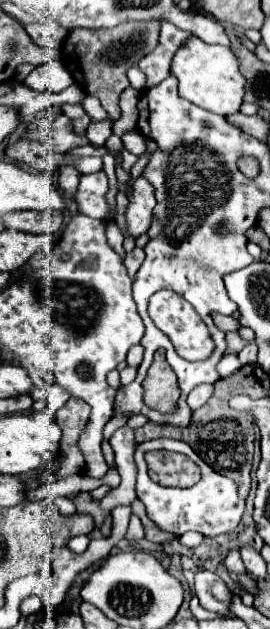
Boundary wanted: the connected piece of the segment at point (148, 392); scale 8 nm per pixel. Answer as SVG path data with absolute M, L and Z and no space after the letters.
M164 349L156 351L146 377L152 387L146 387L146 379L144 379L144 383L142 383L144 403L150 409L156 409L160 413L172 413L176 409L176 401L180 397L180 387L176 381L176 373L170 369L170 365L164 357Z

